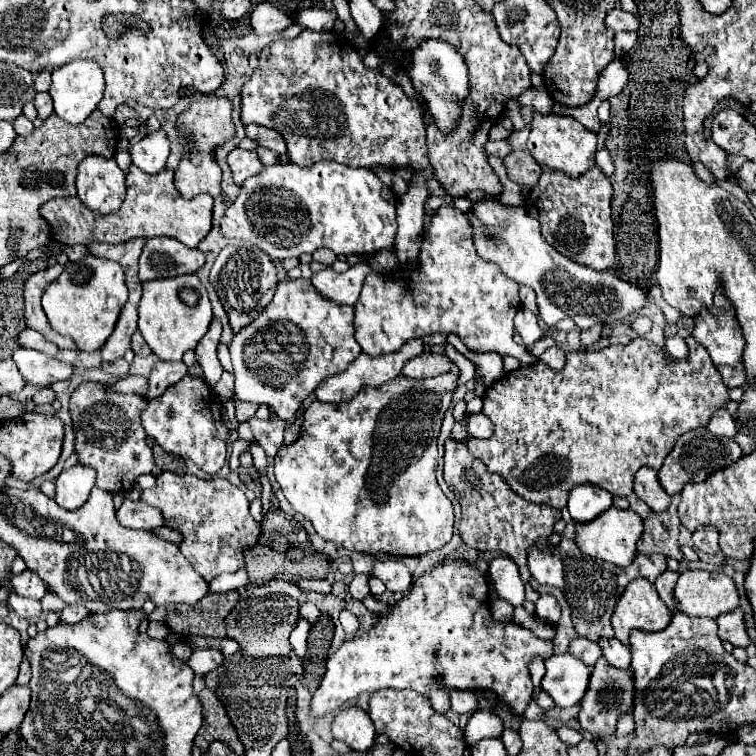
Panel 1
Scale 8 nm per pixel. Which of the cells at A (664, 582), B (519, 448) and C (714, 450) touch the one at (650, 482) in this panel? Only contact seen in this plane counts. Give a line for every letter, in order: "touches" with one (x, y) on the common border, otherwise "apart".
A: apart
B: touches (638, 470)
C: touches (662, 486)

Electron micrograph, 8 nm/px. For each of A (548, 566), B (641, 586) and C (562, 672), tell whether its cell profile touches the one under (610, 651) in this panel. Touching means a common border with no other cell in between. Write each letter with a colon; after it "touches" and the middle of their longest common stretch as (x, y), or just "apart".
A: touches (605, 638)
B: touches (620, 641)
C: apart

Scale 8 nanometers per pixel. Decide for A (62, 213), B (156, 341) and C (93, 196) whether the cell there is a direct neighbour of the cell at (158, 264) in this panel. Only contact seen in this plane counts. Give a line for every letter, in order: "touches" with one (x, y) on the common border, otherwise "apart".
A: touches (174, 238)
B: touches (169, 277)
C: apart

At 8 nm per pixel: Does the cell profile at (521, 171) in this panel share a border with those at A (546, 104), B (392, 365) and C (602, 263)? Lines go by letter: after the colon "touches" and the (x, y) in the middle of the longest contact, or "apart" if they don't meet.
A: apart
B: apart
C: touches (536, 181)

